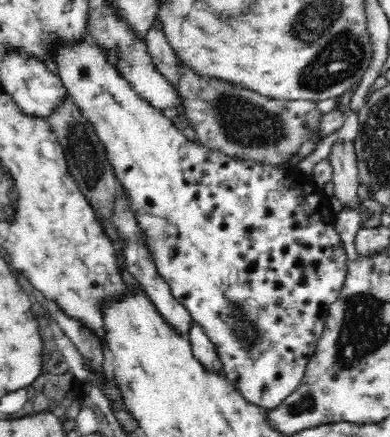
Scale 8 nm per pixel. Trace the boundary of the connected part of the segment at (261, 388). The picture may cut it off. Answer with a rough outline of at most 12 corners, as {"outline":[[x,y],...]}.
{"outline":[[50,42],[154,262],[250,403],[345,280],[323,188],[210,151]]}

